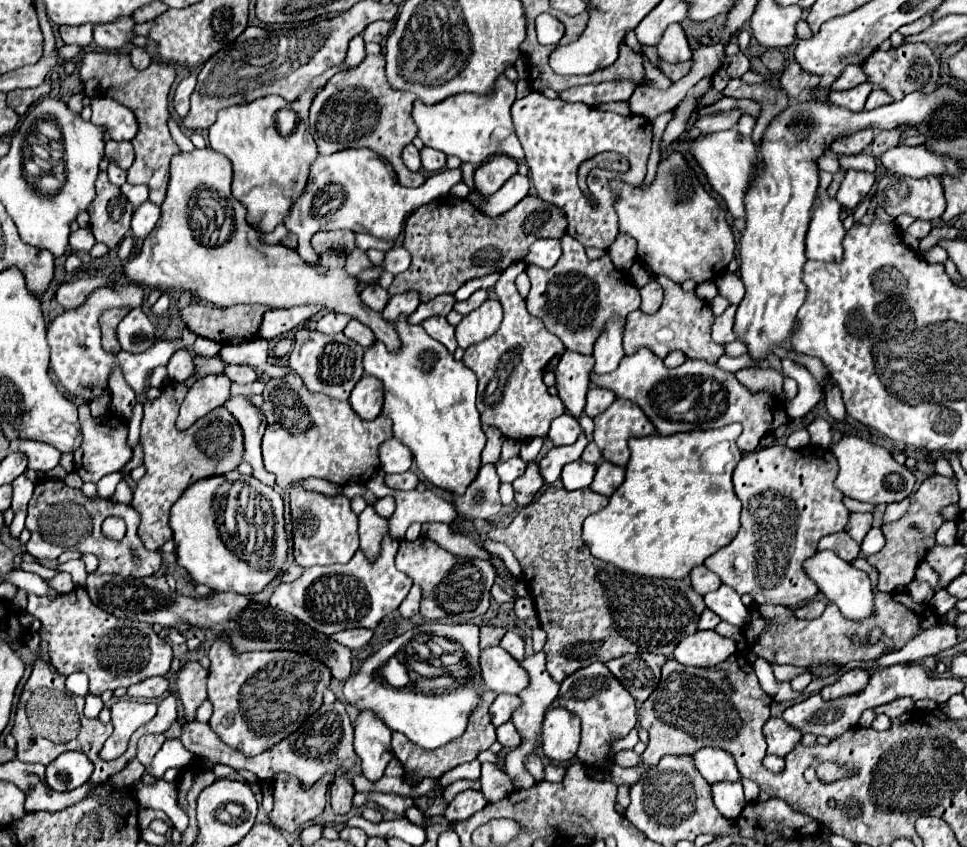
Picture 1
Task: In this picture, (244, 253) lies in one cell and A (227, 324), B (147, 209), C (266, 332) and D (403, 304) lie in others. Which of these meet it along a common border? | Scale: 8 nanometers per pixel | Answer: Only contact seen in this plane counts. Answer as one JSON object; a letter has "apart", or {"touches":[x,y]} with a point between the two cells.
{"A":{"touches":[232,305]},"B":{"touches":[155,227]},"C":{"touches":[296,306]},"D":{"touches":[384,318]}}

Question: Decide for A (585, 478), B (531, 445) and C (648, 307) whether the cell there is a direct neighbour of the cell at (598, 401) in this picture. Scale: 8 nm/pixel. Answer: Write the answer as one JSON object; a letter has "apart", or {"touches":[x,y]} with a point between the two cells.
{"A":"apart","B":"apart","C":"apart"}

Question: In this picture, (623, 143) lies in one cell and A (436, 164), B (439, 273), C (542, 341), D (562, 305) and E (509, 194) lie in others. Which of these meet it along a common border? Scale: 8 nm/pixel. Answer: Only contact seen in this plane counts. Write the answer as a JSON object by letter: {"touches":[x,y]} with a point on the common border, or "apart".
{"A":"apart","B":{"touches":[554,205]},"C":"apart","D":{"touches":[575,239]},"E":{"touches":[530,182]}}

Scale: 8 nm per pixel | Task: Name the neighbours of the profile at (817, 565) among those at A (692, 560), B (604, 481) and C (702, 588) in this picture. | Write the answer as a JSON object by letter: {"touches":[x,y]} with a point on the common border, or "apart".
{"A":"apart","B":"apart","C":"apart"}

